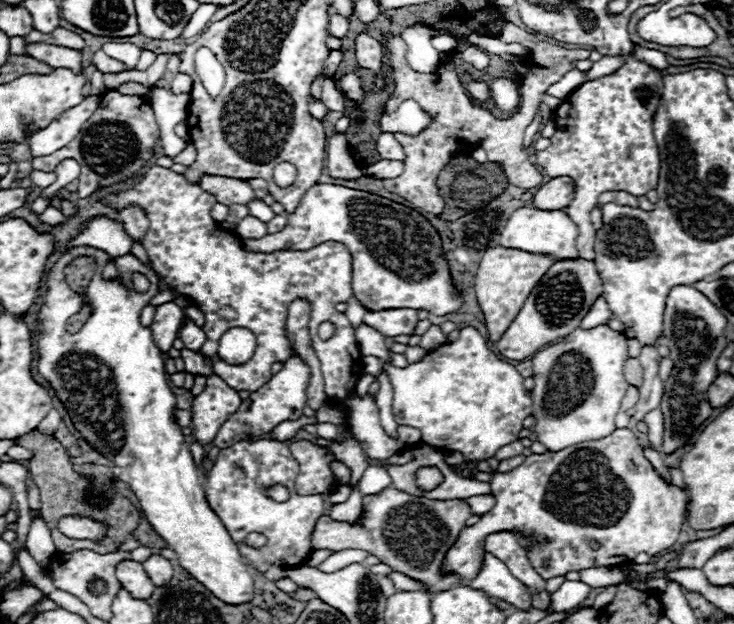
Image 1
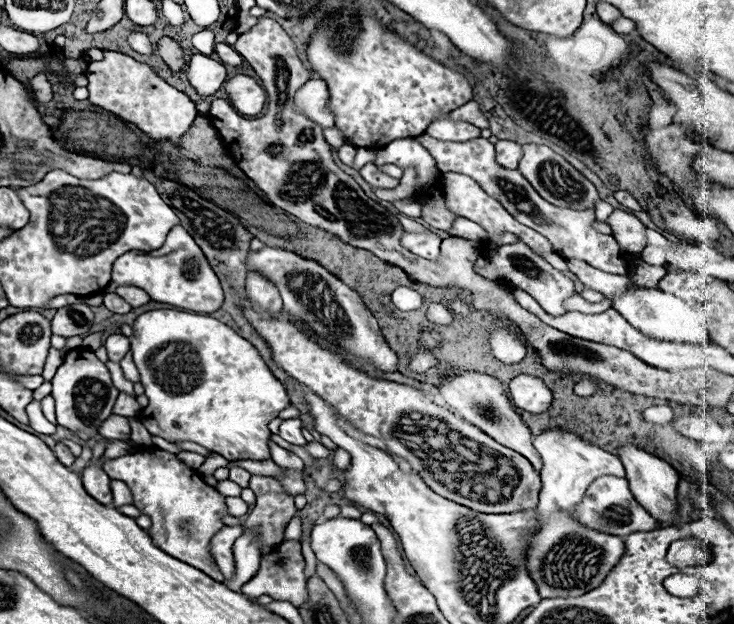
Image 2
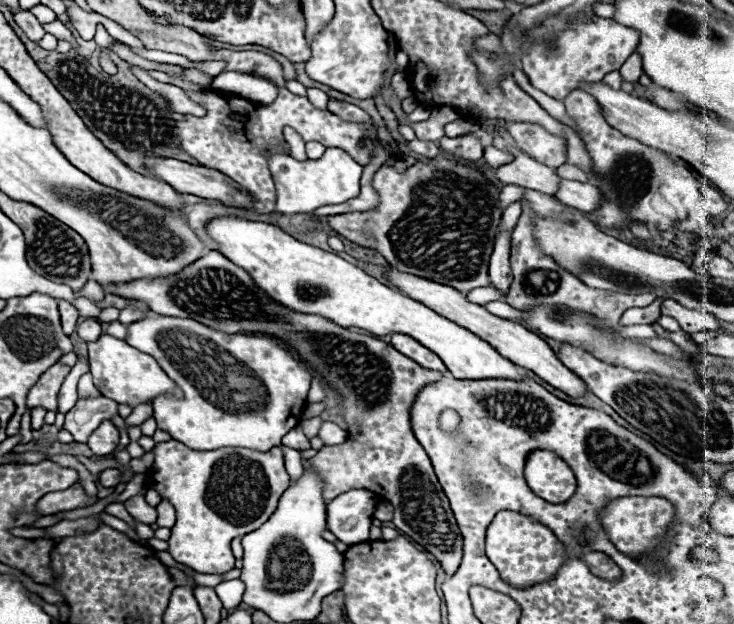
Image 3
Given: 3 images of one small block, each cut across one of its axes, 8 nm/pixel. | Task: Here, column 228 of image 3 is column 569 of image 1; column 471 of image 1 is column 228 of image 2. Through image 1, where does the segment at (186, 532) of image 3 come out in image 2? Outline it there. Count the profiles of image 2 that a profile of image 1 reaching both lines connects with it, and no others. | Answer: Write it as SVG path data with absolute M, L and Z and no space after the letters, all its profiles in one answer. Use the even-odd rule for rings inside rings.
M224 526L214 538L212 538L212 556L216 560L216 564L220 566L222 574L226 580L234 578L236 566L234 566L234 554L232 554L232 546L234 542L242 536L242 528L240 526Z

